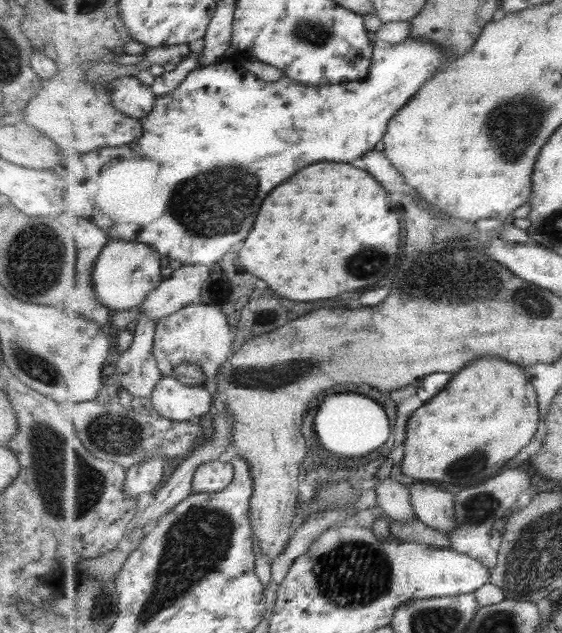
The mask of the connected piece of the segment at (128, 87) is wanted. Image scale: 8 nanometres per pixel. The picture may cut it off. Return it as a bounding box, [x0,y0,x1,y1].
[106,75,158,120]

